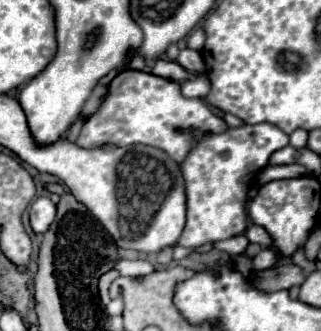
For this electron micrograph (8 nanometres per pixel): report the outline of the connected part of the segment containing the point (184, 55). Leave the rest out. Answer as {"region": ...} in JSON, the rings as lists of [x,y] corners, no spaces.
{"region":[[[182,49],[180,55],[178,55],[178,59],[176,59],[176,63],[182,65],[188,73],[204,73],[206,71],[200,53],[192,51],[192,49]]]}

